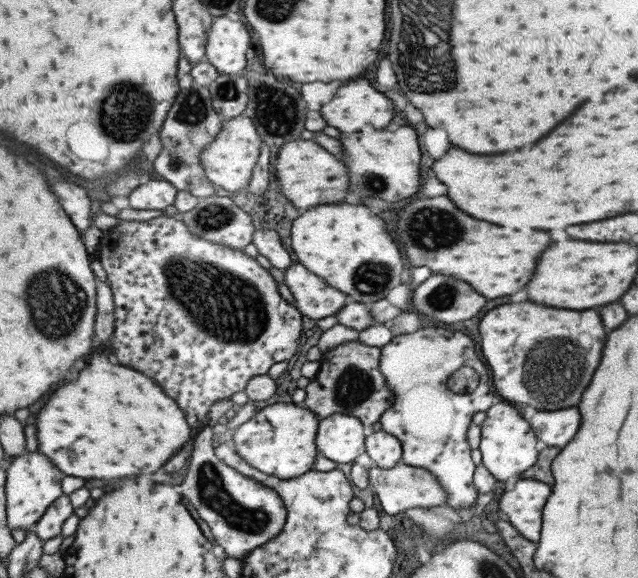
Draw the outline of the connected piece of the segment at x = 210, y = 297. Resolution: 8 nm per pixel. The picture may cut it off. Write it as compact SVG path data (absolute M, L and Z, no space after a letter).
M160 215L148 221L123 221L118 220L118 226L106 230L104 234L108 244L98 247L101 263L108 275L107 282L112 287L115 298L116 332L114 342L111 346L114 349L119 365L135 369L143 373L163 389L172 400L176 401L179 409L184 413L186 422L193 434L200 432L208 422L208 408L217 400L228 399L234 392L244 390L254 376L264 376L270 366L282 361L287 361L298 349L299 339L303 337L301 330L301 315L296 308L292 307L286 300L280 297L276 289L276 281L265 268L260 267L252 257L242 253L241 249L234 249L228 246L216 244L210 240L198 238L188 232L186 225L180 218L174 216Z

